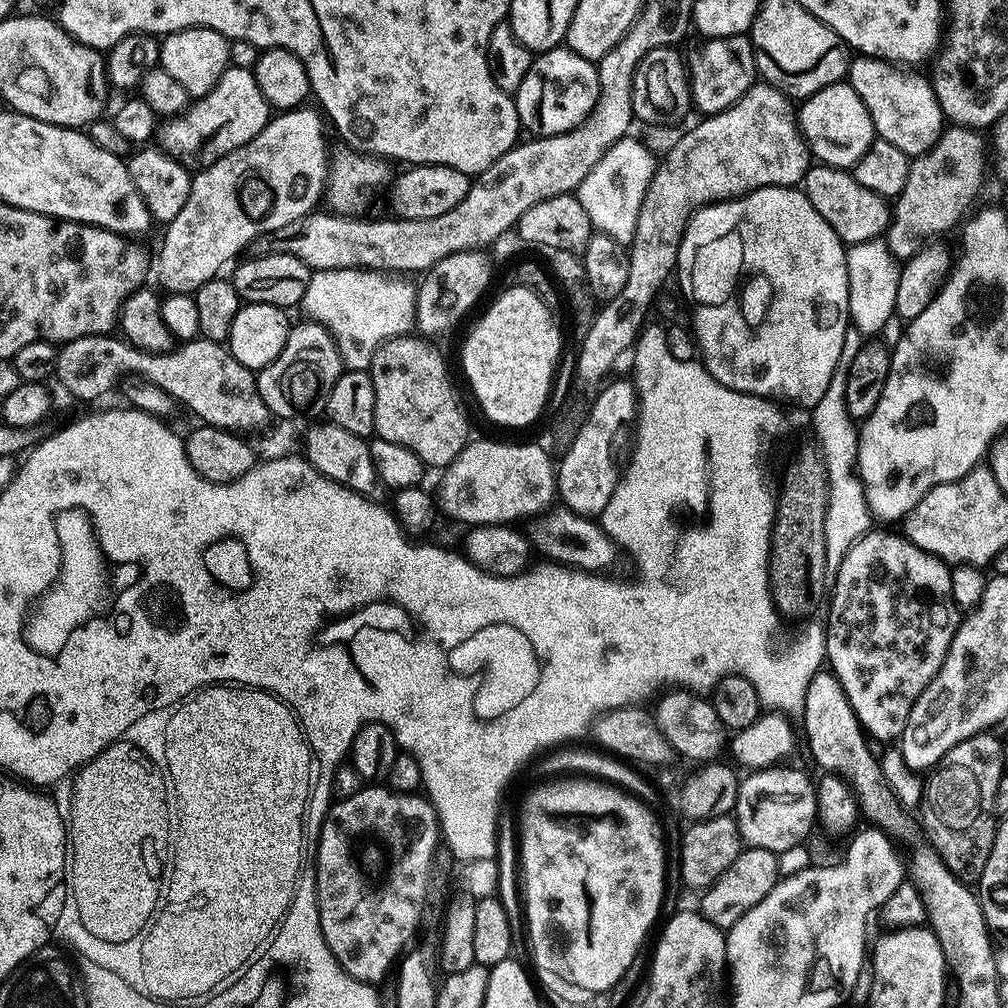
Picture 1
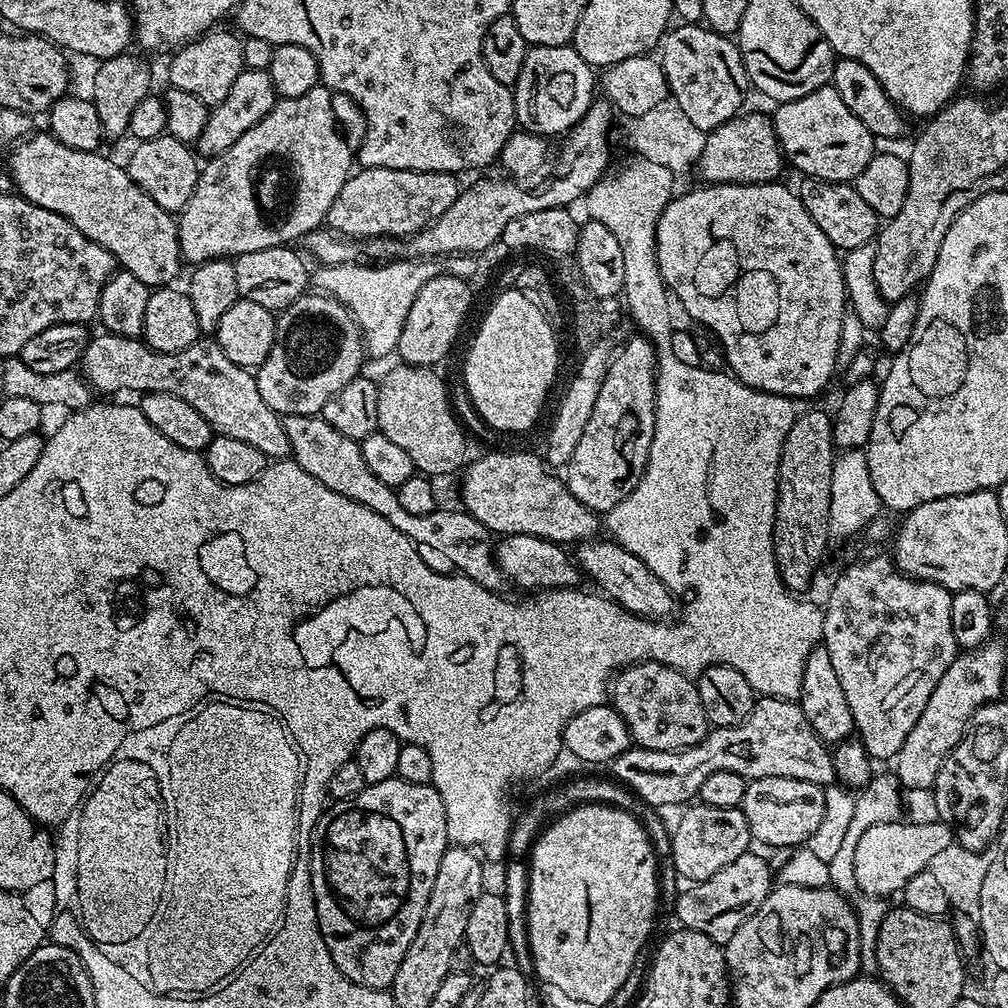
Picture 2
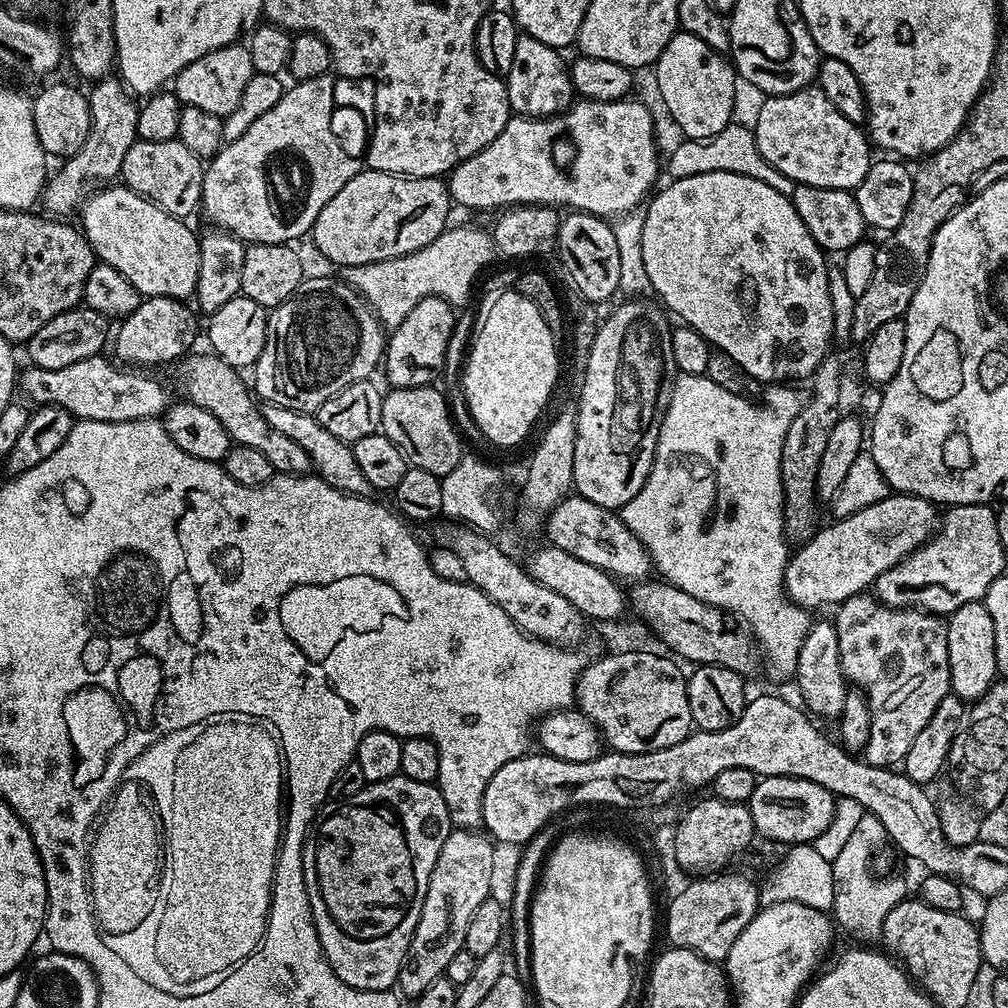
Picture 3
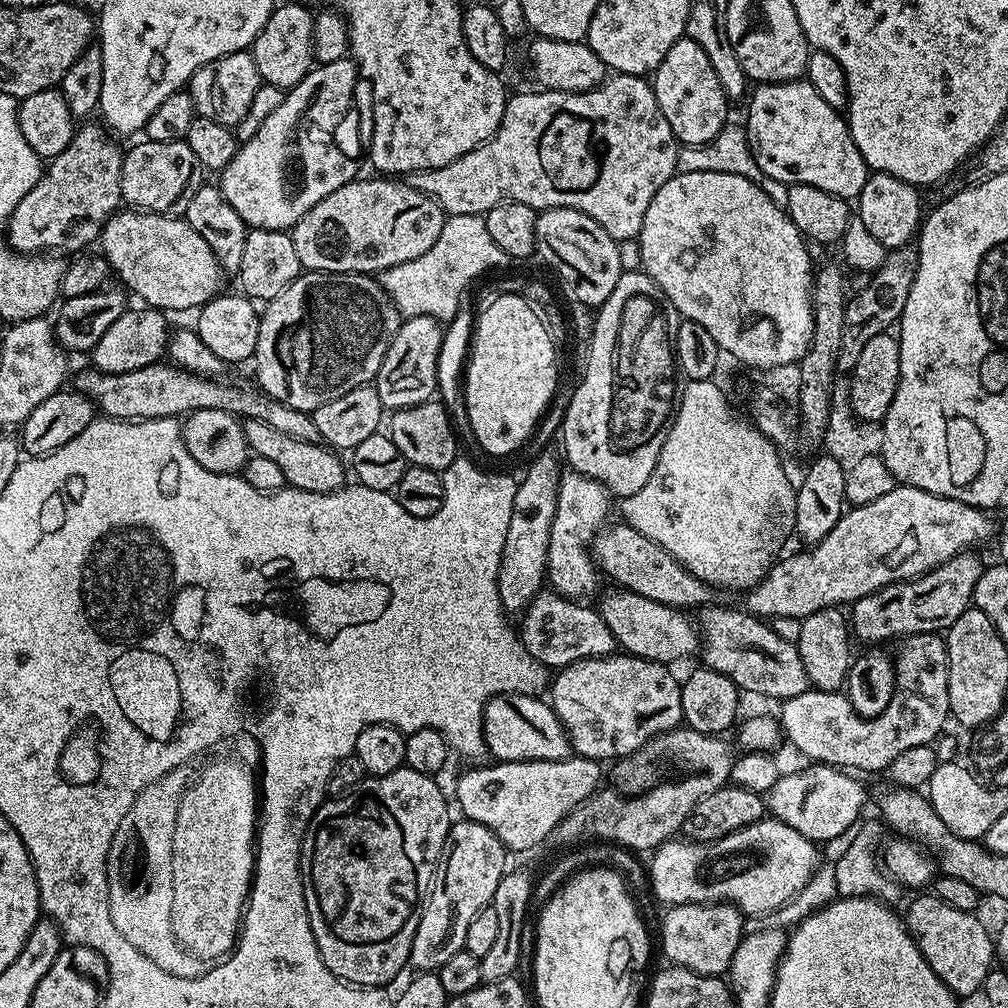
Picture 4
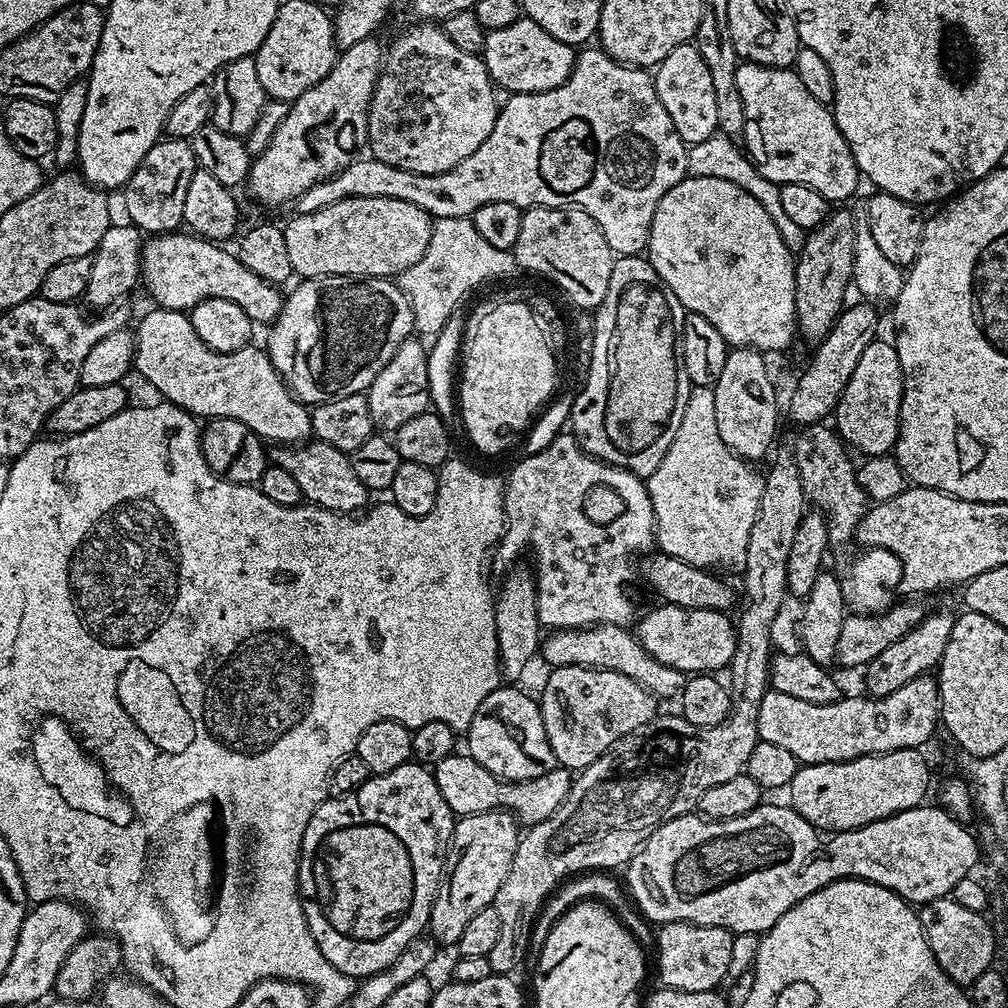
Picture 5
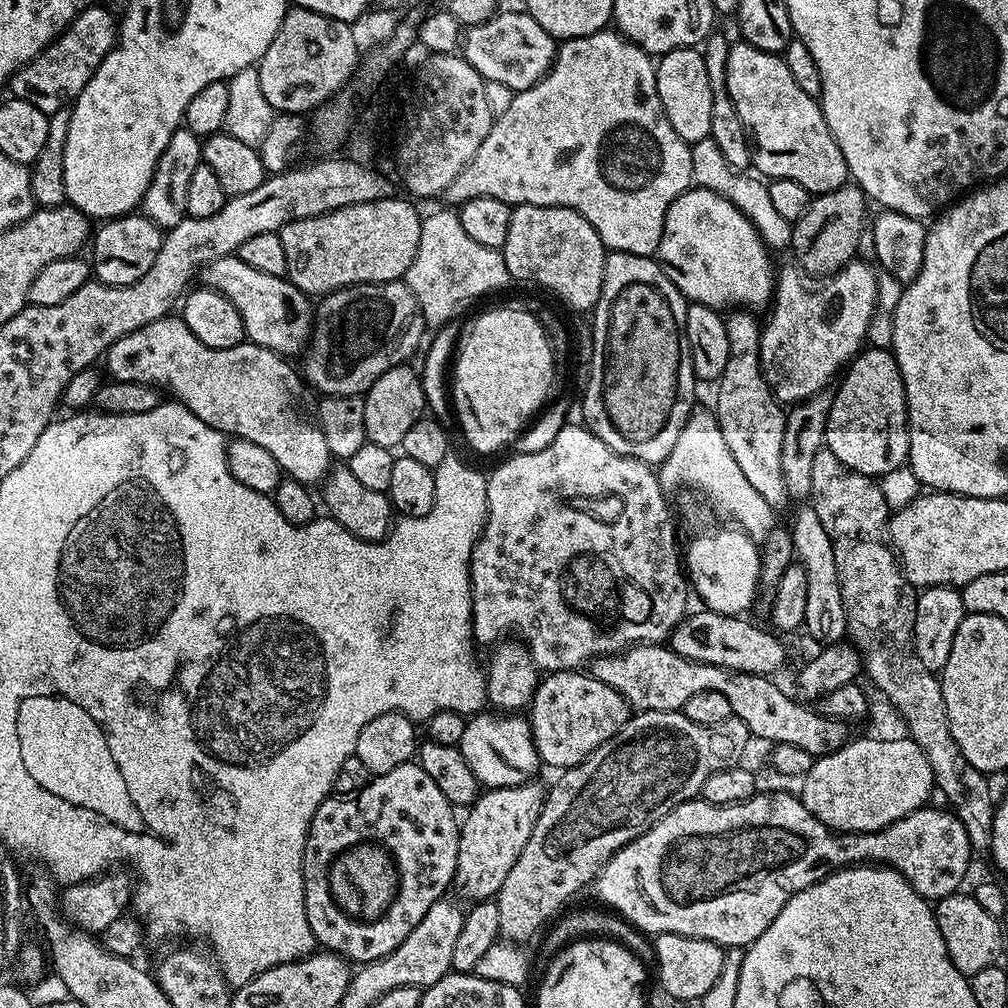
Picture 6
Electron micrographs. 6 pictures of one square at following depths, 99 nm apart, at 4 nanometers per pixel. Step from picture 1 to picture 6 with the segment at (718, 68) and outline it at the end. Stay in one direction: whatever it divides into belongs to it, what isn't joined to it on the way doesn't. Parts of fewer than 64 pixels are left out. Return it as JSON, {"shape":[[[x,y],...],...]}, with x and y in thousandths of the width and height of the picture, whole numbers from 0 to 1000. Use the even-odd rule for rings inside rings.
{"shape":[[[670,48],[654,57],[651,63],[653,97],[657,97],[657,109],[673,133],[685,145],[704,136],[704,109],[708,105],[708,93],[704,89],[704,73],[700,73],[697,51],[690,48]]]}

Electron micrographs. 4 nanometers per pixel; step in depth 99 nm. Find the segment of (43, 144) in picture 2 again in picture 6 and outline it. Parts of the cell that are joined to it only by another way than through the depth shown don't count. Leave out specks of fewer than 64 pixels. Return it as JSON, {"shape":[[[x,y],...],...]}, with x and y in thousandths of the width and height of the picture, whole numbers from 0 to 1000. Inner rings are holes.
{"shape":[[[237,253],[221,254],[202,263],[196,271],[201,285],[218,290],[236,308],[242,320],[243,334],[249,340],[267,345],[283,355],[301,350],[309,332],[312,316],[312,302],[303,291],[281,274],[260,272],[252,264],[244,264]]]}

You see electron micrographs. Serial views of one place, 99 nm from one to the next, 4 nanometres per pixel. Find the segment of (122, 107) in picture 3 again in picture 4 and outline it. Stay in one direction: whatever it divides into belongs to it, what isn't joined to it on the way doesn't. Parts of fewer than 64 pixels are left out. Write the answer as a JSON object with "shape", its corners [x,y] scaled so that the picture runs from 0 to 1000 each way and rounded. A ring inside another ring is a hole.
{"shape":[[[83,121],[76,126],[69,145],[47,160],[34,188],[14,204],[14,212],[8,218],[6,237],[17,250],[78,251],[98,239],[100,228],[120,205],[121,147],[103,136],[104,128],[98,122],[87,122],[91,121]]]}

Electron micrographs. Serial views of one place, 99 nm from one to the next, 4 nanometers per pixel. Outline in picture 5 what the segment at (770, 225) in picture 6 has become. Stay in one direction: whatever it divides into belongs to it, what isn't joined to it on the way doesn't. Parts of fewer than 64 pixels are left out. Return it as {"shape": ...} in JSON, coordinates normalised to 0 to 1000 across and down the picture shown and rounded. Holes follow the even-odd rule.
{"shape":[[[713,129],[698,141],[688,143],[684,146],[682,153],[682,169],[684,174],[690,176],[710,176],[718,177],[728,181],[730,185],[735,185],[742,192],[747,192],[752,196],[756,204],[760,205],[761,211],[768,217],[768,222],[776,233],[776,238],[787,252],[792,252],[799,243],[801,229],[789,223],[776,205],[774,186],[764,181],[746,162],[745,158],[729,144],[729,138]]]}

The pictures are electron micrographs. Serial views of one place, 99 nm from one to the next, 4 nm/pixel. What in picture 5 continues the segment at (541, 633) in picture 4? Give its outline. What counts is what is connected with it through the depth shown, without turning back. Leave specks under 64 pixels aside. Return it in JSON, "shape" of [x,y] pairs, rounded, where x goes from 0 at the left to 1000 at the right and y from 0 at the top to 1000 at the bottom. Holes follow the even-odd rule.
{"shape":[[[588,619],[581,623],[558,623],[548,625],[539,632],[535,650],[540,651],[544,661],[581,661],[582,663],[600,663],[613,669],[621,669],[621,673],[629,673],[642,687],[652,692],[658,690],[674,691],[679,683],[680,668],[669,665],[669,661],[661,661],[653,657],[622,622],[613,619]]]}

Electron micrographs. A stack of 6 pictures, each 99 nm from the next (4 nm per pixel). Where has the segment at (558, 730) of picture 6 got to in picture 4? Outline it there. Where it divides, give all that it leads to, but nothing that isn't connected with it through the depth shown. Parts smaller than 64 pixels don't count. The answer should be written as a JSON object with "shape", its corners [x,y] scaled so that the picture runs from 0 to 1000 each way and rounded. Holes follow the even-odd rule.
{"shape":[[[622,649],[574,655],[555,664],[546,679],[546,697],[552,711],[558,716],[566,745],[583,754],[610,756],[618,754],[626,746],[632,746],[637,739],[648,734],[653,728],[676,721],[679,718],[676,676],[673,671],[671,675],[667,666],[664,660]]]}

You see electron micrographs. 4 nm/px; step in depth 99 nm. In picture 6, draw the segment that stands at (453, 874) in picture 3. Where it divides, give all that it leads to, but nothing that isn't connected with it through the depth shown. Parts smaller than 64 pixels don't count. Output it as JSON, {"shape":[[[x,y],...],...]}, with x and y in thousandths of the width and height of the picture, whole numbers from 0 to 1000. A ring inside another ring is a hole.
{"shape":[[[536,776],[489,782],[473,789],[472,797],[463,803],[464,811],[461,813],[459,811],[456,817],[450,874],[451,884],[456,884],[464,895],[489,892],[498,875],[502,875],[502,867],[506,867],[510,855],[514,855],[514,847],[518,847],[518,839],[522,839],[534,815],[541,789],[541,779]]]}

